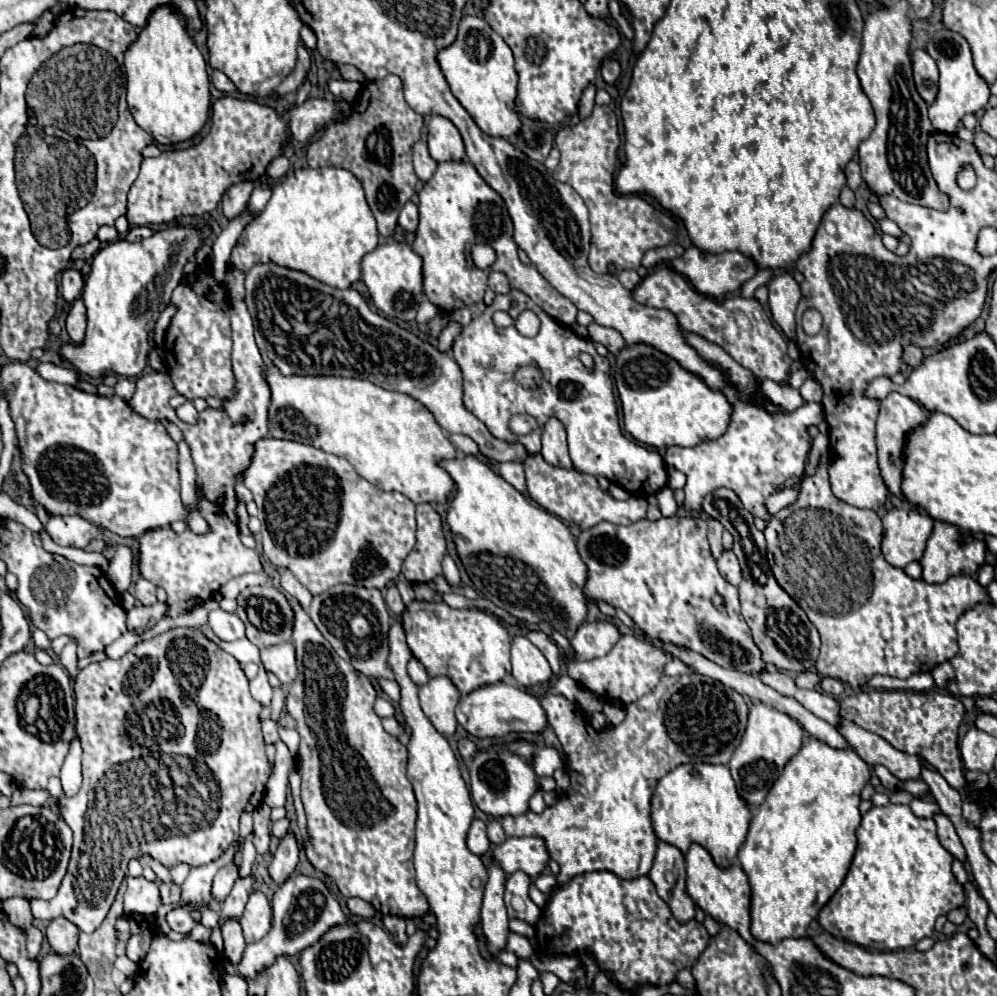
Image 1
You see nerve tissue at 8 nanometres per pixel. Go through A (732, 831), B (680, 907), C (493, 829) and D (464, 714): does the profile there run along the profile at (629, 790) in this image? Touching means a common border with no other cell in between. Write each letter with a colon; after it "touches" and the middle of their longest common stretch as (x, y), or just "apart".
A: touches (665, 775)
B: touches (653, 857)
C: touches (503, 828)
D: touches (545, 712)

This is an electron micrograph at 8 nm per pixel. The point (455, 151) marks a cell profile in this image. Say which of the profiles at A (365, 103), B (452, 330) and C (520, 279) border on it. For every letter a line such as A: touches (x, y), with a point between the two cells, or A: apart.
A: touches (424, 128)
B: apart
C: touches (452, 160)

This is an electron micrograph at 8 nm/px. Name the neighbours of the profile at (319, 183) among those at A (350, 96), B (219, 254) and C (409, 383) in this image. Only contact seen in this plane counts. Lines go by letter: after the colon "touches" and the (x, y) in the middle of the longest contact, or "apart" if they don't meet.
A: apart
B: touches (238, 238)
C: touches (300, 271)

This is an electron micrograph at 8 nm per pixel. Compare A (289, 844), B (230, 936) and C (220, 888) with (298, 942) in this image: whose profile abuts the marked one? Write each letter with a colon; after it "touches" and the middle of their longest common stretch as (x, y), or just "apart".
A: touches (285, 879)
B: touches (239, 961)
C: apart

